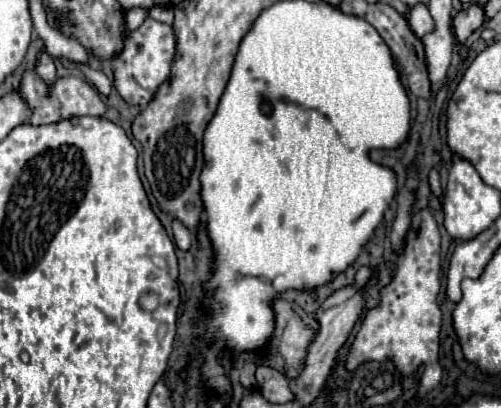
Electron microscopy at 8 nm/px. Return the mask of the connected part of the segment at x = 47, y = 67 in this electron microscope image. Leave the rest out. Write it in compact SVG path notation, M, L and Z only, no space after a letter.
M42 53L40 55L40 61L36 65L36 71L38 75L44 79L44 81L54 81L56 79L56 67L54 67L54 59L48 55L48 53Z

